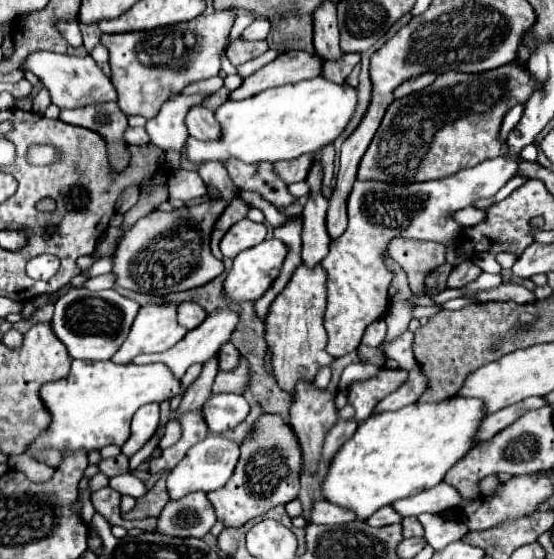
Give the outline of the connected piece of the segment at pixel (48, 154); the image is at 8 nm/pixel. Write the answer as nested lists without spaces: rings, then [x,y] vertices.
[[[31,145],[27,159],[32,165],[51,165],[51,163],[57,163],[61,159],[61,151],[53,145]]]

